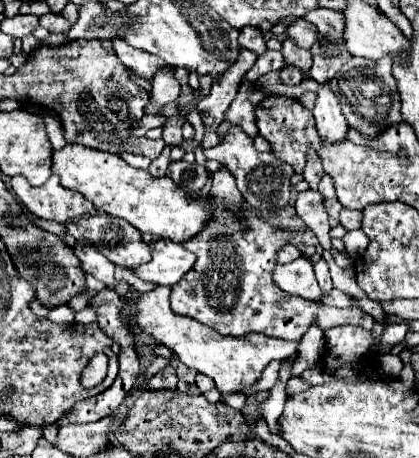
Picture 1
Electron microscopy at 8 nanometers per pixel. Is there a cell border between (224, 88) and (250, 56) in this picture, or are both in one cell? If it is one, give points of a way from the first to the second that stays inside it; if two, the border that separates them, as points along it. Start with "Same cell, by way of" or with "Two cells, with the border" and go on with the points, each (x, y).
Same cell, by way of (237, 72)

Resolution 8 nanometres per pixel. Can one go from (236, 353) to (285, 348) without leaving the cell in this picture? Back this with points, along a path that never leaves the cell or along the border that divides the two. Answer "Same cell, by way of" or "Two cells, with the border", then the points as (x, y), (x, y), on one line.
Same cell, by way of (260, 353)

